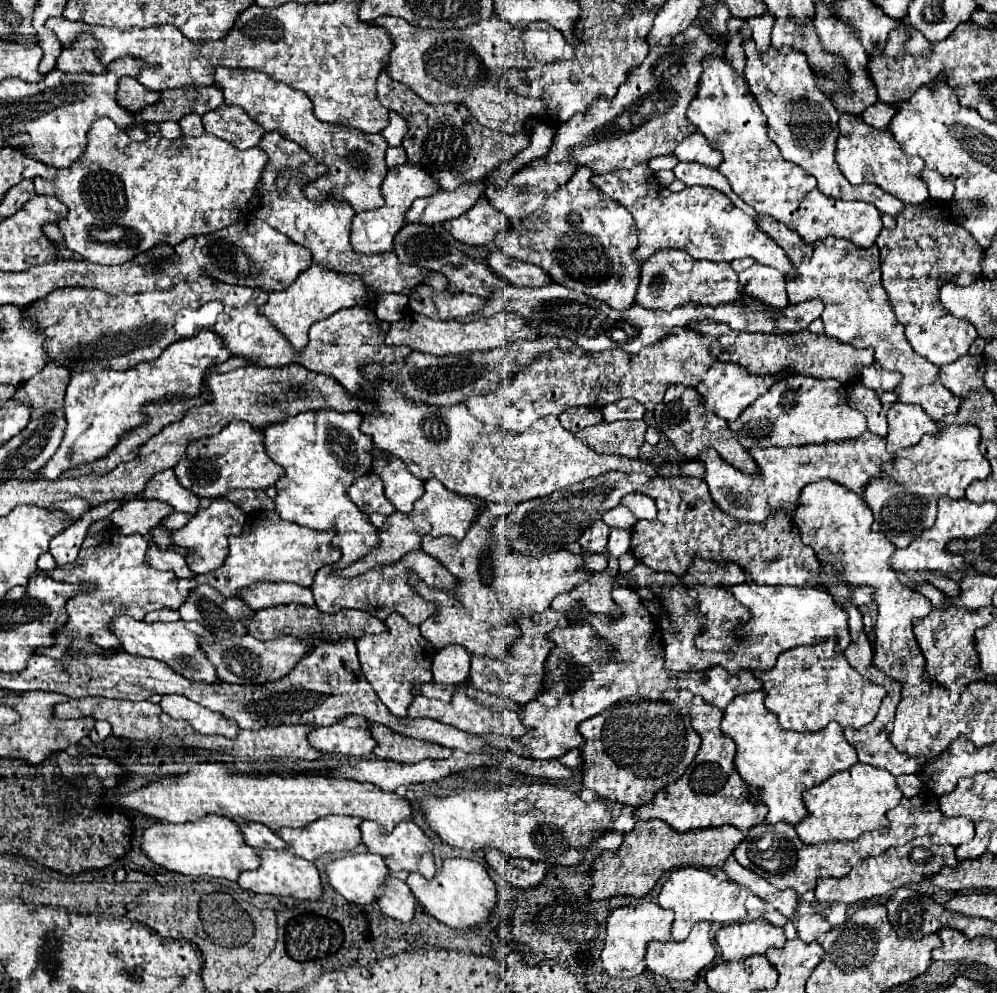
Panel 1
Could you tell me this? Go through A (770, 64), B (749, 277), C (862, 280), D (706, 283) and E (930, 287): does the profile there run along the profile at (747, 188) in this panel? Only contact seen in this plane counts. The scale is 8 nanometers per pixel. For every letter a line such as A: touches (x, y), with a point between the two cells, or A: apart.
A: touches (796, 163)
B: apart
C: touches (813, 241)
D: apart
E: touches (877, 235)

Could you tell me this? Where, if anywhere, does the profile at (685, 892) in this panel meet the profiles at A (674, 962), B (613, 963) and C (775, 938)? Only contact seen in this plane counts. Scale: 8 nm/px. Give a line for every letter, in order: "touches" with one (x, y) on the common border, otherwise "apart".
A: touches (692, 928)
B: touches (673, 916)
C: touches (727, 924)

